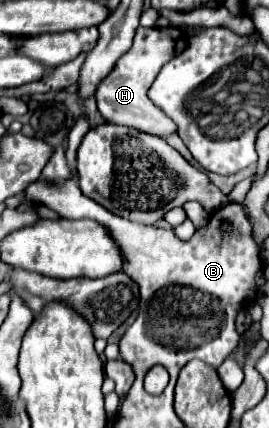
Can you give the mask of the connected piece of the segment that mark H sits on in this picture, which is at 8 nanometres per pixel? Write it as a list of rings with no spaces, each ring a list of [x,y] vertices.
[[[174,26],[138,28],[132,48],[116,62],[114,70],[104,78],[104,82],[100,84],[96,92],[98,110],[104,116],[104,120],[110,124],[140,128],[140,132],[148,132],[160,138],[172,136],[178,128],[160,108],[156,108],[156,104],[152,104],[152,100],[148,98],[148,88],[152,86],[160,68],[168,60],[172,60],[172,56],[176,56],[178,50],[184,50],[186,40],[188,36],[180,28],[174,28]]]

